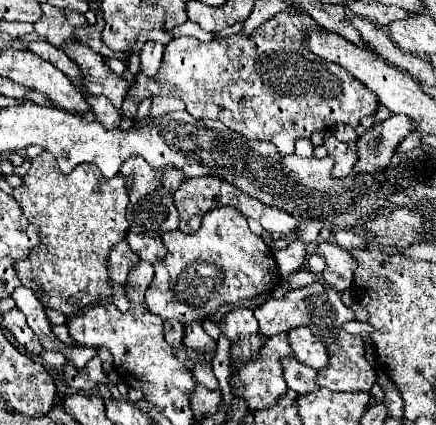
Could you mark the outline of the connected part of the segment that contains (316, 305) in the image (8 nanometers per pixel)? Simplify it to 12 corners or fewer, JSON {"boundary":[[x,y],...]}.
{"boundary":[[313,282],[253,314],[263,336],[307,326],[329,350],[319,386],[369,392],[377,382],[353,312]]}

